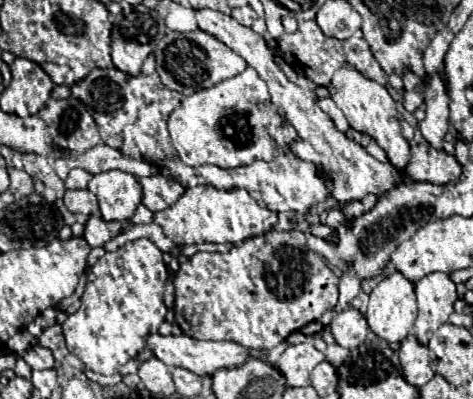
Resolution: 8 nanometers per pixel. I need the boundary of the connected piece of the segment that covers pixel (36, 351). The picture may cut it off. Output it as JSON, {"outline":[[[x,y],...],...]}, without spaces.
{"outline":[[[32,344],[24,354],[22,354],[24,362],[32,368],[32,370],[46,370],[54,366],[54,356],[50,350],[46,350],[40,344]]]}

